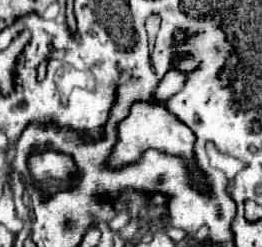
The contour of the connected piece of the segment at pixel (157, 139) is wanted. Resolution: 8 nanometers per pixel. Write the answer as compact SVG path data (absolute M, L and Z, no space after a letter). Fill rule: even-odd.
M170 65L168 73L162 77L162 81L158 83L158 87L154 89L154 99L152 101L134 101L130 107L130 113L126 119L122 119L116 127L118 131L118 141L106 161L108 169L122 169L126 165L134 165L144 151L148 149L156 149L174 157L180 157L188 169L190 169L190 177L192 177L192 187L200 193L210 193L210 187L204 183L204 173L198 169L196 159L194 159L194 141L196 135L192 133L192 129L188 125L184 125L178 117L174 117L168 107L164 107L164 103L174 97L186 83L186 71L176 69L174 65Z

